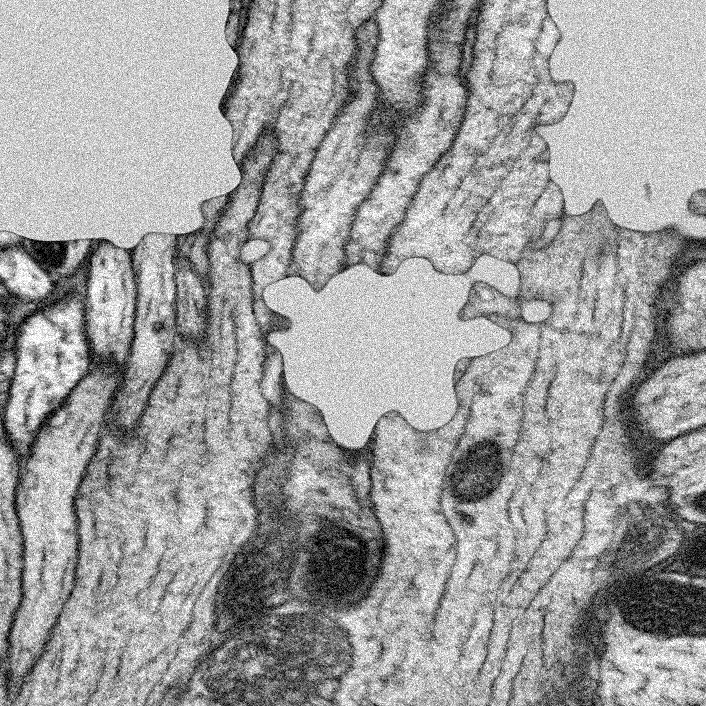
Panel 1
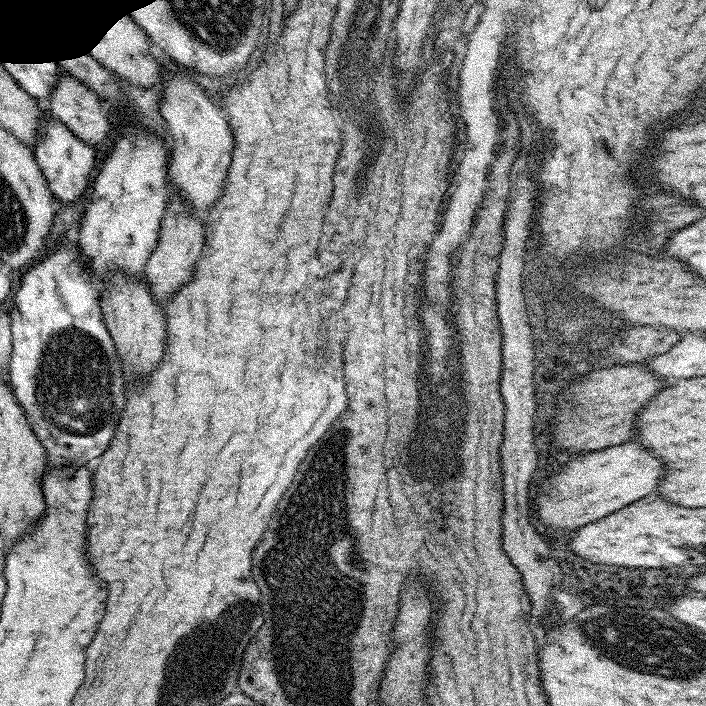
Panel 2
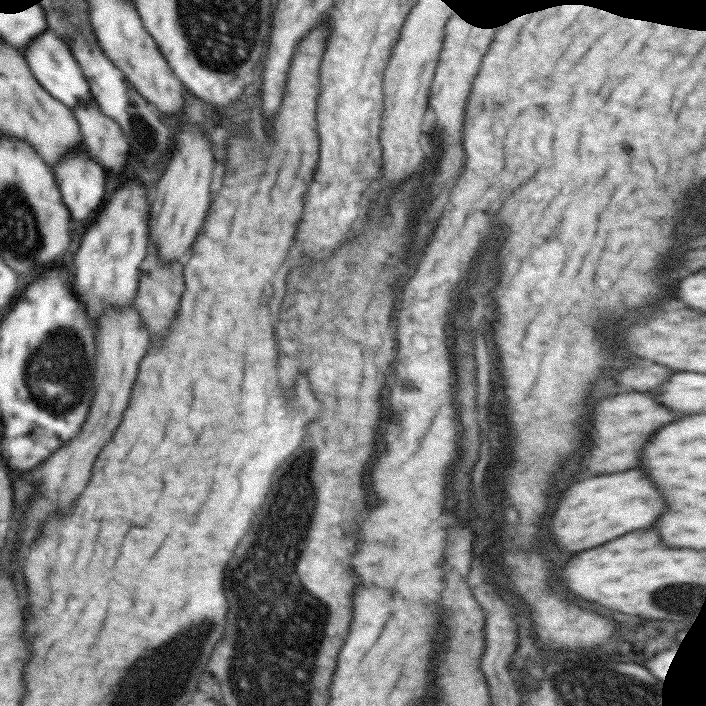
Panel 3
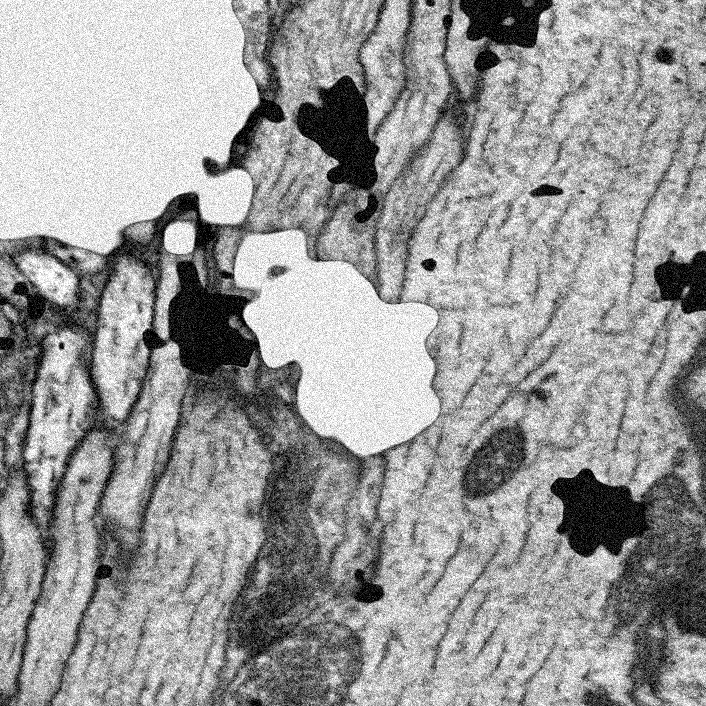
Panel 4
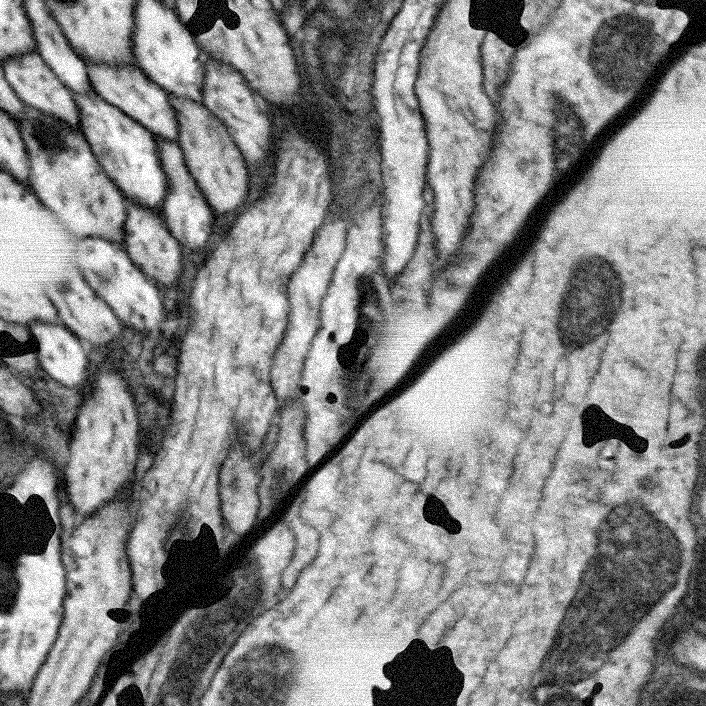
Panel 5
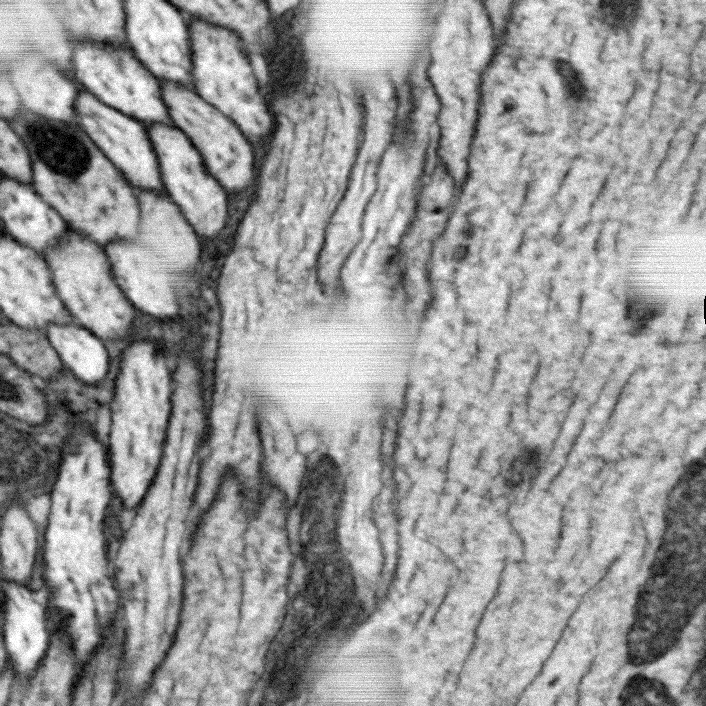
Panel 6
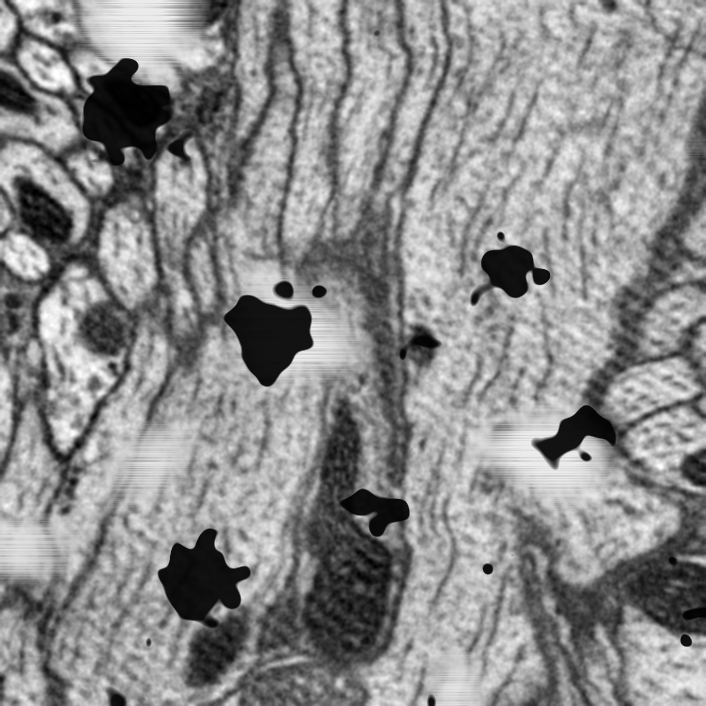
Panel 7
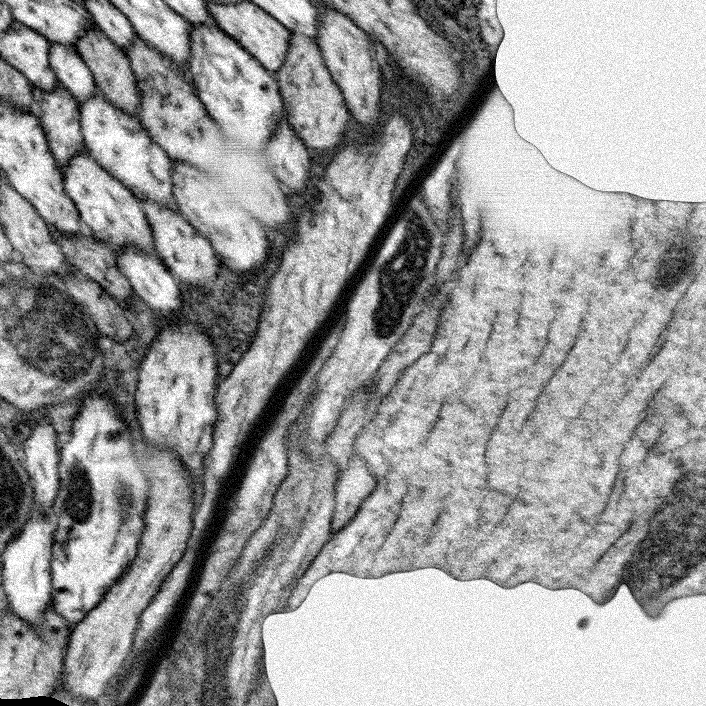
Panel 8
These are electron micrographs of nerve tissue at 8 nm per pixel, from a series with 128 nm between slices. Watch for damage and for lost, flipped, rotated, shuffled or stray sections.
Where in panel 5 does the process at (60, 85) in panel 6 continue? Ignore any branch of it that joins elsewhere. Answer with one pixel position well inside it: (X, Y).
(29, 76)

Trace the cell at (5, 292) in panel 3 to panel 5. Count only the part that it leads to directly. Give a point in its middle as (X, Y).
(62, 355)

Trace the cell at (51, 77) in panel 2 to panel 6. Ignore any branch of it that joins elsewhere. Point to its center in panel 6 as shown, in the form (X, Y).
(125, 143)

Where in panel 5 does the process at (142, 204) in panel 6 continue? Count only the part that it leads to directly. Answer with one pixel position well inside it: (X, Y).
(152, 249)

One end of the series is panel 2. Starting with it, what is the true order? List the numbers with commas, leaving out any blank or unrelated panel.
2, 3, 7, 1, 4, 6, 5, 8

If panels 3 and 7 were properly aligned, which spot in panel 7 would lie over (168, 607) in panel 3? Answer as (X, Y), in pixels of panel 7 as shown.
(230, 559)

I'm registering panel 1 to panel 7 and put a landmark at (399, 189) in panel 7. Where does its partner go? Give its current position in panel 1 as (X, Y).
(407, 204)

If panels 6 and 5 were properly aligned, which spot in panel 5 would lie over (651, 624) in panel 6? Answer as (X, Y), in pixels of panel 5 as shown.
(574, 642)

